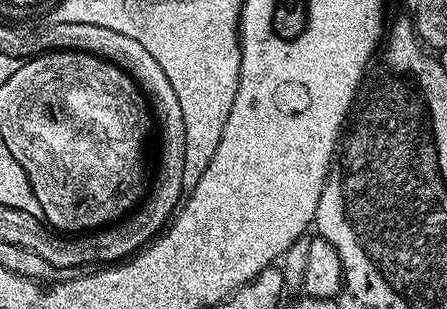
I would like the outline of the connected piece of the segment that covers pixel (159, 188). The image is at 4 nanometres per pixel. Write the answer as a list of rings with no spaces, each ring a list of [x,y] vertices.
[[[78,23],[78,47],[76,52],[90,52],[92,55],[100,56],[111,64],[125,70],[135,84],[142,89],[148,97],[148,103],[152,109],[153,119],[156,121],[156,136],[160,140],[160,160],[156,176],[152,178],[148,193],[152,196],[174,196],[174,203],[178,206],[184,198],[186,190],[186,171],[184,162],[187,161],[187,138],[184,126],[184,113],[180,111],[180,98],[176,98],[176,90],[172,90],[172,82],[168,82],[164,70],[152,54],[148,54],[136,38],[128,38],[128,34],[120,34],[119,31],[108,30],[103,26],[92,26],[91,23]]]

